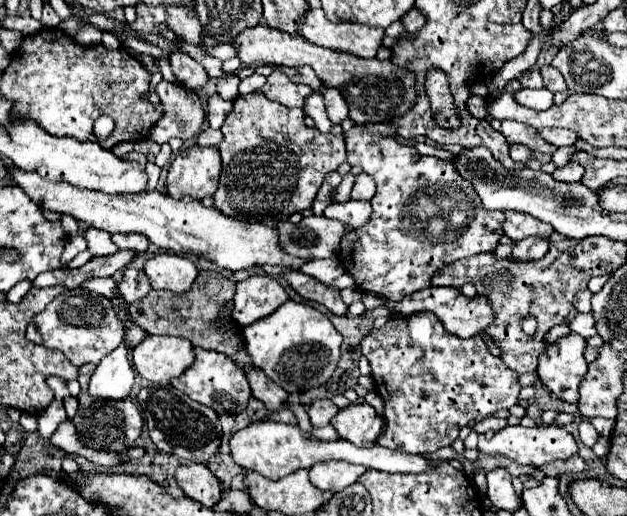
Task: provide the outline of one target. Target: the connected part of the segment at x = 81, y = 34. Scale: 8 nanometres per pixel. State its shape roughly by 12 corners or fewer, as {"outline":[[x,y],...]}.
{"outline":[[83,25],[75,33],[75,41],[83,47],[101,43],[101,31]]}

